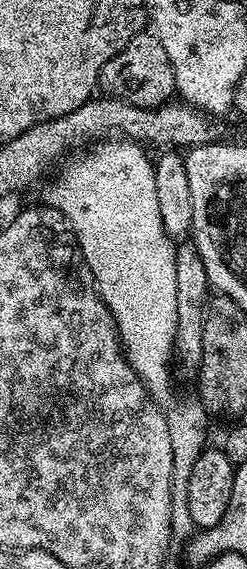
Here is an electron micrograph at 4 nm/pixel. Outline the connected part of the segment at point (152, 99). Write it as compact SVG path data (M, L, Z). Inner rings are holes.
M146 29L133 35L128 45L106 62L98 78L98 87L103 96L137 107L158 107L173 100L176 92L172 61L168 61L168 53L164 53L164 45L160 45L157 35Z

